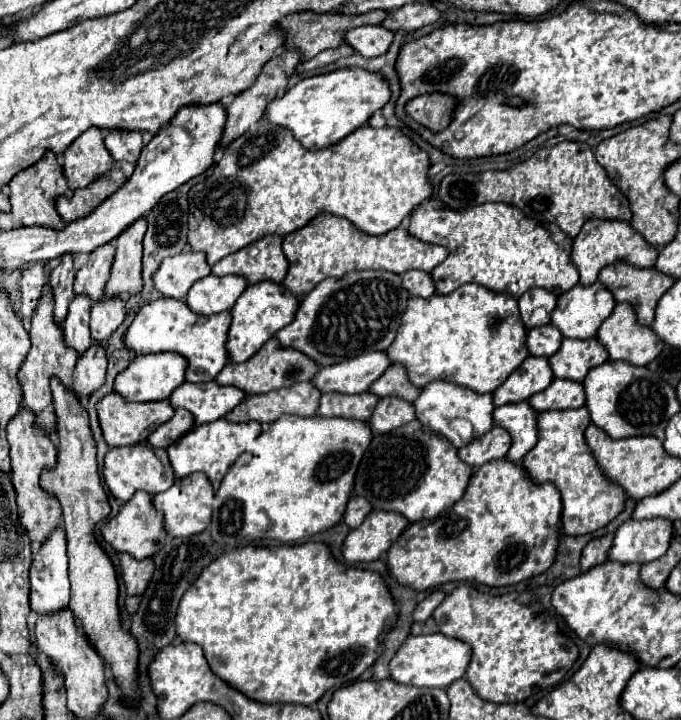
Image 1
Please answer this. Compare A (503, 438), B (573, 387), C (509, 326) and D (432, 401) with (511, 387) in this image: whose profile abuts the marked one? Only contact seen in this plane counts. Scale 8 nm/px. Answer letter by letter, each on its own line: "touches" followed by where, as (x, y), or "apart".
A: apart
B: touches (542, 389)
C: touches (513, 371)
D: touches (493, 400)

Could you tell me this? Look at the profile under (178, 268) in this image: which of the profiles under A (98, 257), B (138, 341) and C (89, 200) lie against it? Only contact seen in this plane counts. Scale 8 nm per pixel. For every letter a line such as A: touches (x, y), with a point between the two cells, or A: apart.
A: apart
B: touches (172, 297)
C: apart

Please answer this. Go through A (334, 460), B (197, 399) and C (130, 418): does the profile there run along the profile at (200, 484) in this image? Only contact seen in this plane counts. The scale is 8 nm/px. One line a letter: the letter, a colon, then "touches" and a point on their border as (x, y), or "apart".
A: touches (212, 508)
B: apart
C: apart

